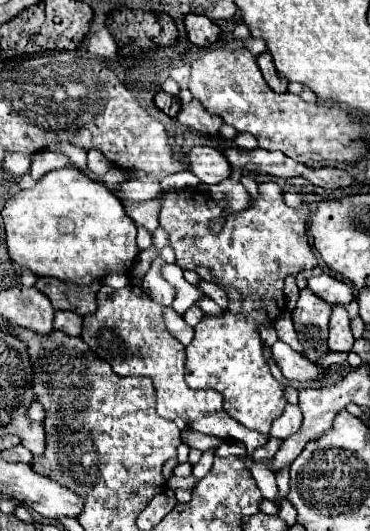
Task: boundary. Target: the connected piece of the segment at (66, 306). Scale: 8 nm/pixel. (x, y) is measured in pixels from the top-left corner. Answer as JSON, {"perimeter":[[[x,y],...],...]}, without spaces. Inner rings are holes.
{"perimeter":[[[39,277],[35,287],[45,293],[55,309],[63,311],[75,311],[77,315],[89,315],[95,311],[95,295],[101,289],[101,281],[93,281],[91,285],[77,287],[77,285],[67,285],[57,279],[43,279]]]}

